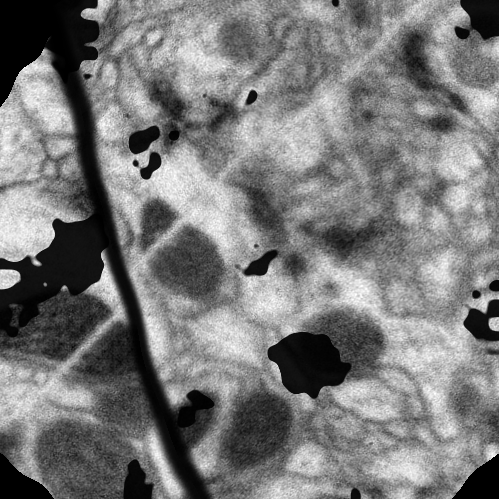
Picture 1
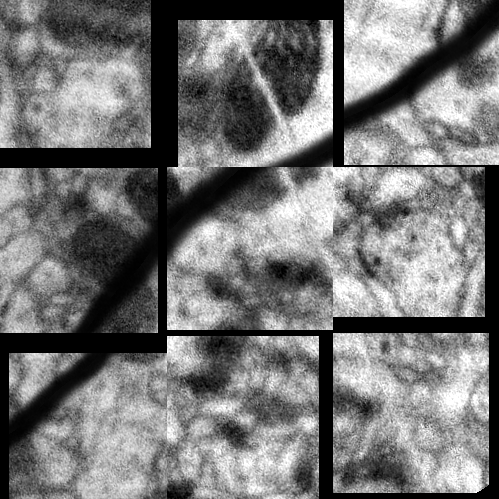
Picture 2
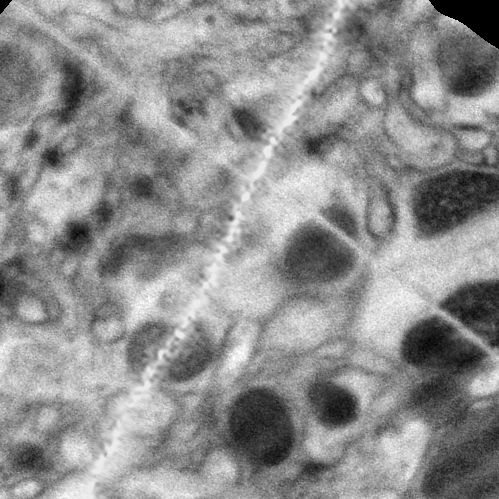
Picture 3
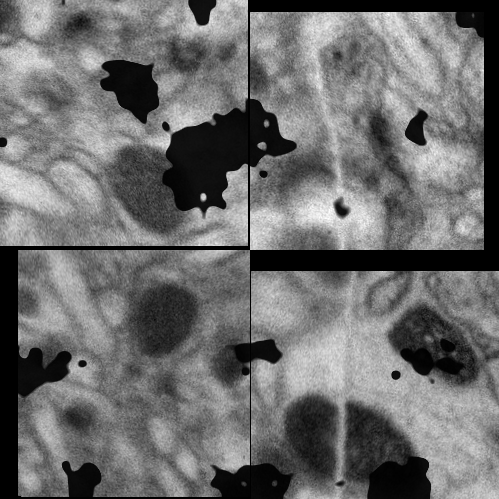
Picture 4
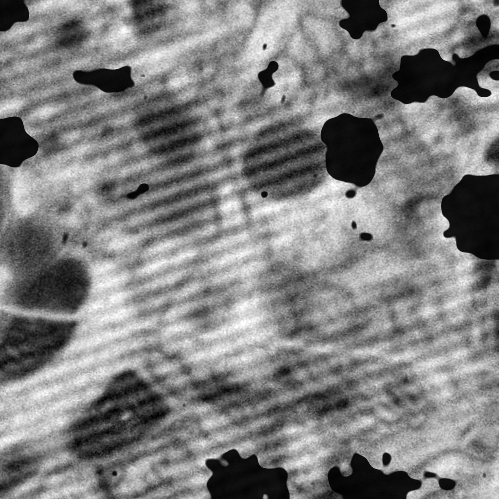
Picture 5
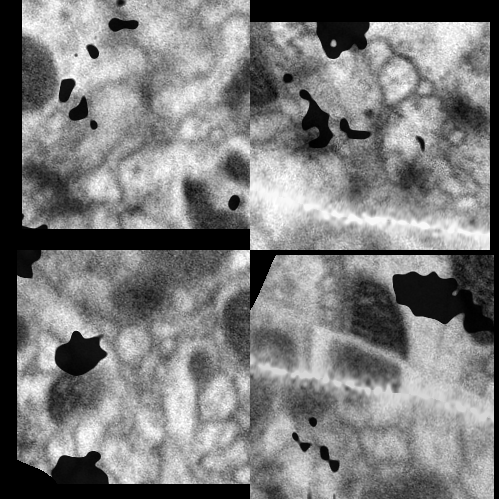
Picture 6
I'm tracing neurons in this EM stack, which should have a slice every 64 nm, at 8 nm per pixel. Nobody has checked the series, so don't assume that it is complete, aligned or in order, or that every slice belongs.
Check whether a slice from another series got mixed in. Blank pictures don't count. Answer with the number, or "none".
none

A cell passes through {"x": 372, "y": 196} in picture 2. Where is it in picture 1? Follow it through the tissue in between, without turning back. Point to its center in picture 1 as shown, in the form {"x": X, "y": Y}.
{"x": 130, "y": 91}

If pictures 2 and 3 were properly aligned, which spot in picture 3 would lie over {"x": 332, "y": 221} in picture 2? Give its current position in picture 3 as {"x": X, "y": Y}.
{"x": 295, "y": 173}

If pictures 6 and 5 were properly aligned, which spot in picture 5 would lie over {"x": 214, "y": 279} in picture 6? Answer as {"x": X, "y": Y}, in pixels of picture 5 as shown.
{"x": 220, "y": 182}

